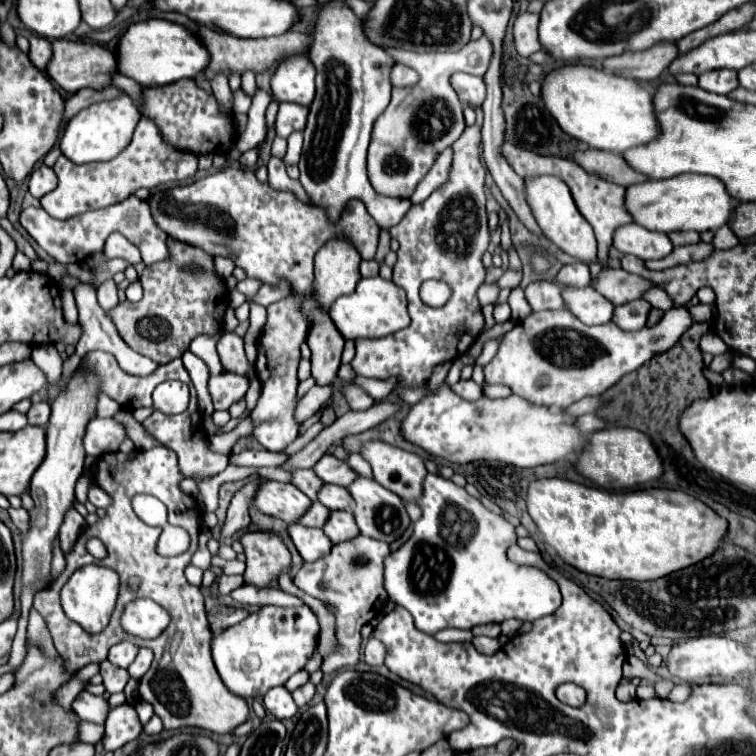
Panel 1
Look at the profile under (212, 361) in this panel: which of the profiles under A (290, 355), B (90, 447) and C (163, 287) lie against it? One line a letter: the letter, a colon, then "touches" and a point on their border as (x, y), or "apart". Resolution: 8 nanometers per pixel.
A: apart
B: apart
C: touches (203, 334)

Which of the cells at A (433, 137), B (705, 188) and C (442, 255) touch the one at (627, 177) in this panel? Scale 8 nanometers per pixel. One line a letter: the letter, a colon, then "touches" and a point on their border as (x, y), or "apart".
A: apart
B: touches (637, 183)
C: apart

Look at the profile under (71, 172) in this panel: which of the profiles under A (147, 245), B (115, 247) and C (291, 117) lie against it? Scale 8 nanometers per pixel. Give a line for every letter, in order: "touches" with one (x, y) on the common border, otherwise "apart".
A: touches (84, 212)
B: apart
C: apart

